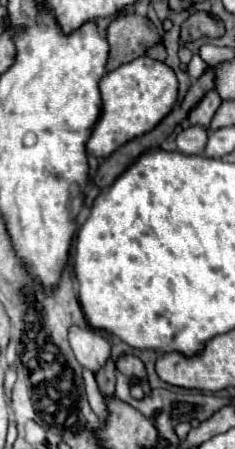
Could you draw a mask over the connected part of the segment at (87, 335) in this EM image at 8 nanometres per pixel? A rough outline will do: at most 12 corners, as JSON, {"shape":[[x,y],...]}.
{"shape":[[71,326],[77,362],[97,372],[111,356],[109,340],[93,328]]}

